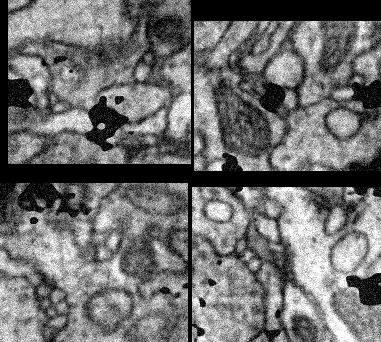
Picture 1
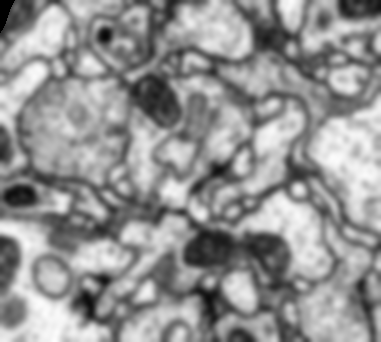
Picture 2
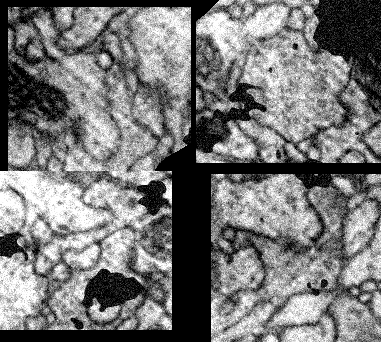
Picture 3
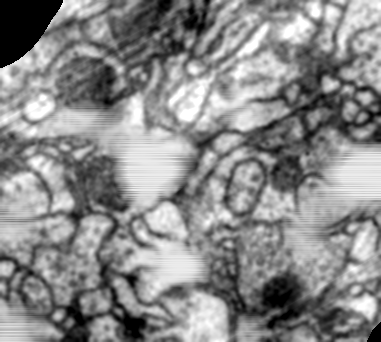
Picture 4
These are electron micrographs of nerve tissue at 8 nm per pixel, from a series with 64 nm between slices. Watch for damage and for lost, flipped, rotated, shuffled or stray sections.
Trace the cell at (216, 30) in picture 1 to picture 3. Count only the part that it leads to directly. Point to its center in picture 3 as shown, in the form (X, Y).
(60, 92)

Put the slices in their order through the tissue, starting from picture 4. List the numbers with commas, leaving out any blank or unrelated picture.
4, 1, 3, 2

